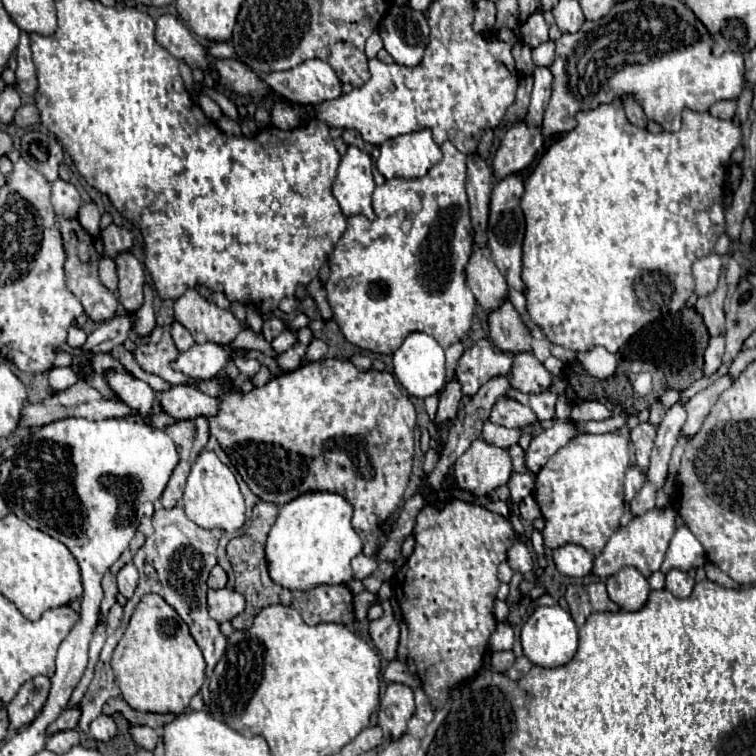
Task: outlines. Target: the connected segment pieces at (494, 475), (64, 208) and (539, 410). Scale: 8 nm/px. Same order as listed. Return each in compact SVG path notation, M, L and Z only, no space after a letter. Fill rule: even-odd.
M474 440L472 446L454 464L454 482L458 488L476 496L490 494L494 488L506 484L512 474L508 450Z
M62 178L52 182L52 206L58 216L66 216L66 218L76 216L82 206L76 186L72 182L62 180Z
M510 388L506 392L506 398L518 400L520 404L530 406L538 420L552 420L554 418L554 402L556 402L556 394L552 392L542 392L542 394L522 394L516 388Z

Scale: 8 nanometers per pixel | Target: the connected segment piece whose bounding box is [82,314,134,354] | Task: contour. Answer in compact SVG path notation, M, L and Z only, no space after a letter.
M130 314L106 320L100 328L96 328L88 336L88 340L84 342L82 350L90 352L90 354L110 352L114 346L124 344L124 340L128 338L128 334L132 330L132 324L134 324L134 316L130 316Z

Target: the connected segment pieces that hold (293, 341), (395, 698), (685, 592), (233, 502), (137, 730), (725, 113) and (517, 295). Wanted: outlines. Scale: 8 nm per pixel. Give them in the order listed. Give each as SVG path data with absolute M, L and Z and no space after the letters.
M284 330L280 336L276 336L276 338L272 340L272 348L274 348L274 350L282 350L282 352L290 350L290 348L296 346L296 344L298 344L298 338L296 338L296 334L290 332L290 330Z
M390 684L384 698L380 700L378 724L382 726L384 734L400 738L406 732L406 724L414 716L414 712L414 692L404 684Z
M670 570L666 574L666 590L672 592L676 598L688 598L694 588L694 578L690 578L682 570Z
M200 452L198 460L192 464L192 470L188 474L186 486L184 486L184 496L182 496L182 506L186 516L198 524L200 528L206 530L224 530L224 532L234 532L240 530L246 522L244 516L244 498L240 494L238 482L234 474L230 472L228 466L224 466L214 452Z
M132 726L130 728L130 734L132 734L134 742L138 746L146 748L146 750L154 750L156 744L158 744L158 740L160 740L158 734L152 728L148 728L148 726Z
M720 100L710 108L710 114L722 120L730 120L736 114L736 102L734 100Z
M511 287L508 288L510 295L510 302L512 302L515 309L520 315L526 315L526 298L522 292L519 292Z

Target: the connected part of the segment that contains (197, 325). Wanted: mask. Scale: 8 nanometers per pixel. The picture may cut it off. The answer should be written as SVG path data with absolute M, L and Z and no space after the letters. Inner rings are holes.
M186 290L174 302L174 320L190 330L198 344L230 344L244 328L230 310L222 310L214 302L208 302L198 290Z

